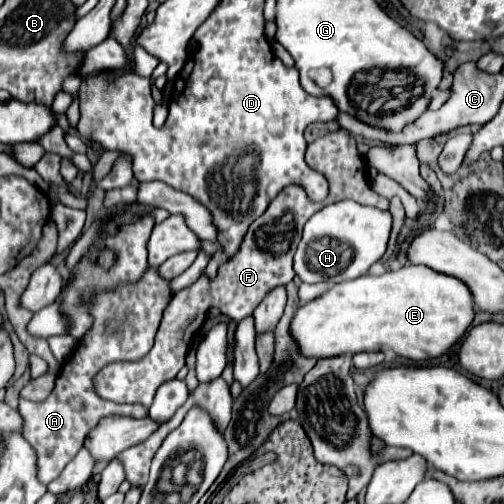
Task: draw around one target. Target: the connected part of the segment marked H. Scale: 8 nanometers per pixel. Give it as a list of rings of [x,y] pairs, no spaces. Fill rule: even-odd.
[[[341,200],[335,204],[325,206],[317,214],[313,214],[305,228],[299,248],[293,258],[295,274],[301,282],[315,284],[315,282],[343,282],[363,276],[371,264],[375,264],[387,250],[387,240],[391,232],[391,214],[361,206],[353,200]]]

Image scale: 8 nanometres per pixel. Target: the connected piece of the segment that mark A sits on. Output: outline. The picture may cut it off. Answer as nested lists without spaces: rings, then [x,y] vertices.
[[[149,266],[145,270],[145,274],[135,284],[121,284],[115,290],[107,290],[107,292],[97,294],[93,298],[91,306],[89,306],[89,314],[93,316],[93,326],[79,340],[79,346],[73,352],[73,356],[63,364],[63,368],[61,368],[61,372],[55,380],[55,388],[49,394],[49,398],[43,400],[43,402],[19,400],[17,412],[23,418],[23,436],[33,446],[33,450],[37,454],[37,478],[39,478],[39,482],[49,484],[51,480],[55,480],[61,474],[61,470],[67,466],[67,462],[73,460],[75,454],[83,448],[85,436],[99,422],[99,418],[109,416],[109,414],[125,414],[125,416],[131,416],[131,418],[145,418],[147,416],[147,410],[141,404],[115,404],[115,402],[99,398],[93,390],[93,376],[97,374],[97,370],[101,370],[103,366],[107,366],[111,362],[133,362],[133,360],[143,358],[151,350],[155,332],[159,328],[159,322],[161,322],[161,314],[163,314],[165,306],[169,304],[171,296],[173,296],[173,292],[171,292],[169,280],[161,278],[157,268],[153,268],[153,266]]]

